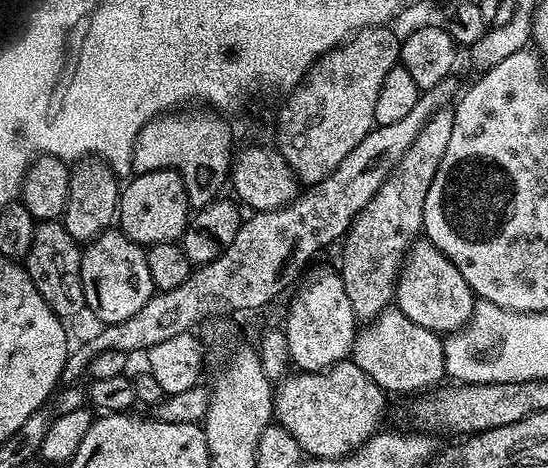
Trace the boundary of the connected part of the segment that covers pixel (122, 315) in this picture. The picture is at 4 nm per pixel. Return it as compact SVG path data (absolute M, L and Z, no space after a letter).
M117 227L106 229L84 246L81 255L81 278L88 312L93 312L101 320L102 326L123 323L155 294L146 250Z

